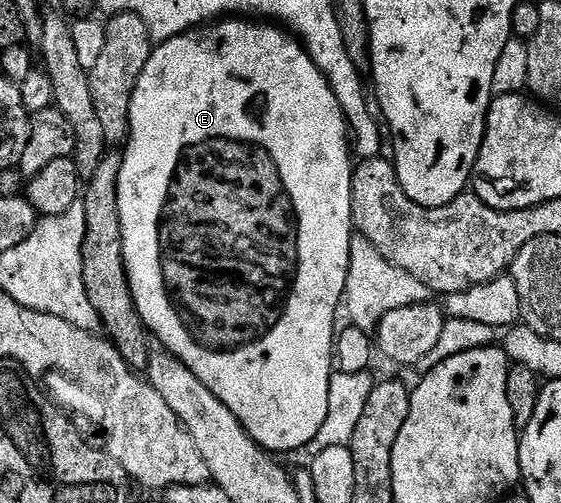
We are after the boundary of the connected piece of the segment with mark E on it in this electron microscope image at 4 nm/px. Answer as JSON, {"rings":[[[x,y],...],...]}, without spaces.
{"rings":[[[222,18],[202,27],[193,28],[190,32],[184,32],[170,40],[160,41],[154,47],[153,56],[147,62],[137,83],[135,94],[131,98],[129,139],[123,148],[121,169],[119,170],[119,218],[123,222],[123,258],[129,275],[129,285],[135,298],[135,306],[150,333],[155,337],[156,343],[158,340],[159,343],[165,344],[164,351],[187,366],[187,369],[191,370],[191,373],[195,374],[195,377],[199,378],[199,381],[203,382],[203,385],[207,386],[207,389],[211,390],[211,393],[215,394],[224,406],[227,406],[228,410],[231,410],[231,414],[235,414],[235,418],[239,418],[241,425],[249,431],[250,438],[270,454],[293,452],[296,448],[308,449],[309,443],[315,438],[315,434],[319,434],[324,420],[327,419],[327,394],[331,386],[331,376],[335,371],[333,346],[335,329],[338,327],[337,307],[339,309],[342,307],[343,297],[351,280],[349,248],[355,235],[353,211],[351,210],[354,167],[355,160],[351,155],[351,129],[349,123],[345,121],[345,115],[335,98],[332,86],[329,85],[323,73],[317,69],[315,62],[309,56],[309,51],[306,50],[300,39],[273,22],[258,22],[253,18]]]}

